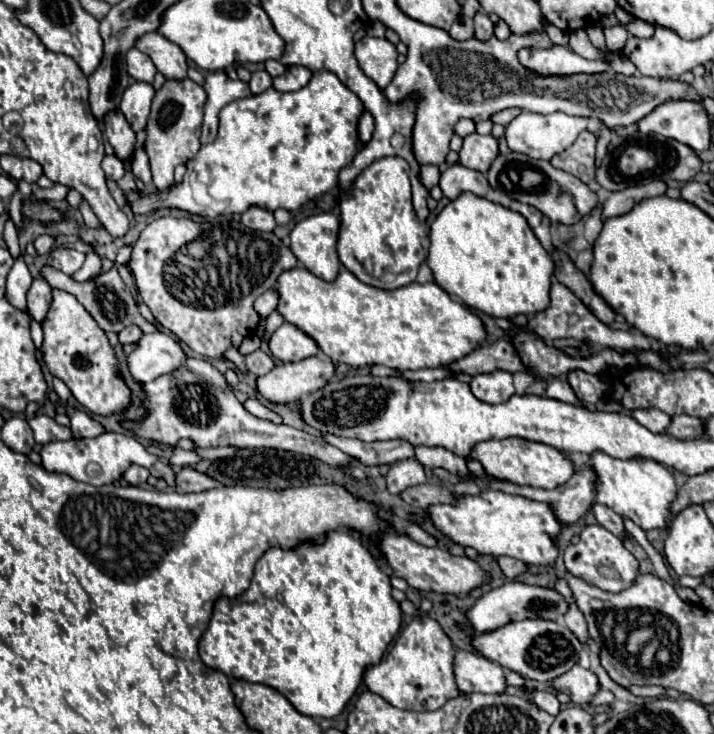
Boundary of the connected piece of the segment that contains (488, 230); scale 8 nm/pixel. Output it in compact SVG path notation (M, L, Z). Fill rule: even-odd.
M463 192L451 200L433 220L429 228L429 256L427 266L433 270L435 282L453 296L459 296L461 302L473 310L485 312L495 318L513 318L515 314L535 314L547 308L549 304L549 286L555 264L541 242L535 238L527 220L501 204L495 204L487 198Z

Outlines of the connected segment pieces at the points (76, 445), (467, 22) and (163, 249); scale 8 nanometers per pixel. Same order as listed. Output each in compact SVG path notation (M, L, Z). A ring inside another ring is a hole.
M105 432L95 438L73 438L67 442L49 442L41 450L41 458L43 458L43 468L47 472L63 472L71 476L73 480L87 482L93 486L103 486L103 484L111 484L119 480L131 464L149 468L157 460L153 454L145 450L145 446L137 438L127 436L127 434L113 434L113 432ZM91 464L99 466L99 472L95 476L87 474L87 466Z
M459 16L459 20L455 20L455 24L451 26L449 34L455 40L469 40L473 36L473 20L467 16Z
M163 216L141 232L131 252L129 266L137 282L137 292L151 308L159 326L171 330L195 352L207 358L219 358L227 348L239 348L243 338L257 328L259 314L253 308L255 298L275 286L277 278L285 270L293 270L297 266L297 258L273 232L255 232L243 228L243 224L235 220L199 224L189 218Z

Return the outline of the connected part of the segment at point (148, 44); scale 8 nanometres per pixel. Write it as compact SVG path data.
M149 32L147 36L139 38L137 48L153 60L155 68L167 80L185 80L187 78L189 62L187 62L185 52L177 44L169 42L167 38L159 36L157 32Z

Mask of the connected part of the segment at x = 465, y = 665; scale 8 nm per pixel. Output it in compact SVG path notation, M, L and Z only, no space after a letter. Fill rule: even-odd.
M457 650L455 656L455 678L461 692L505 692L507 680L499 664L477 656L473 652Z

